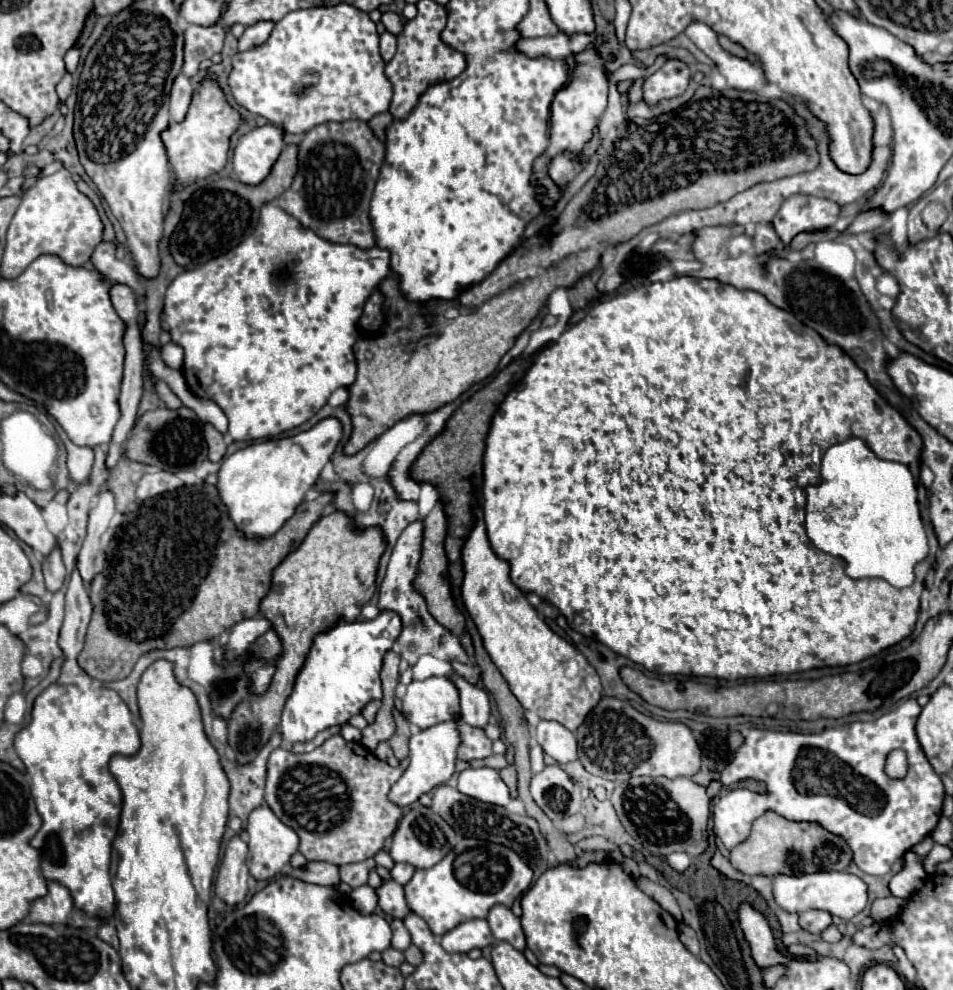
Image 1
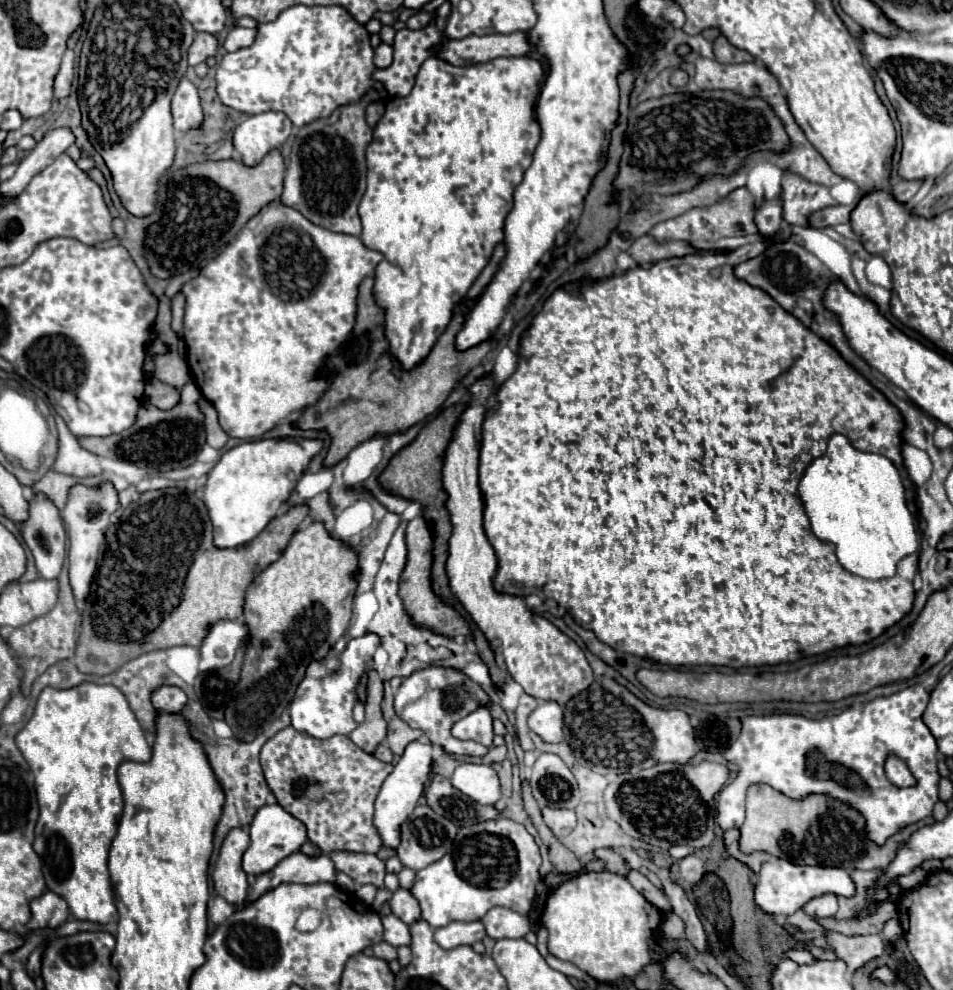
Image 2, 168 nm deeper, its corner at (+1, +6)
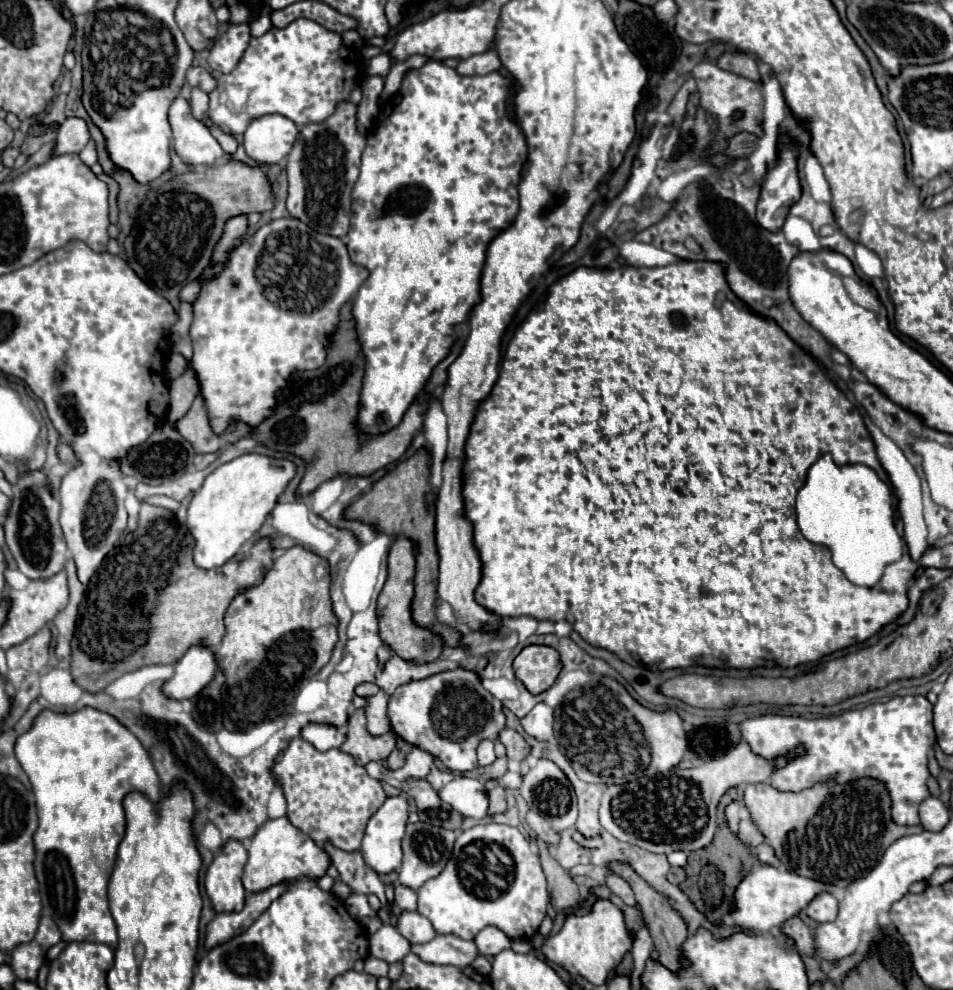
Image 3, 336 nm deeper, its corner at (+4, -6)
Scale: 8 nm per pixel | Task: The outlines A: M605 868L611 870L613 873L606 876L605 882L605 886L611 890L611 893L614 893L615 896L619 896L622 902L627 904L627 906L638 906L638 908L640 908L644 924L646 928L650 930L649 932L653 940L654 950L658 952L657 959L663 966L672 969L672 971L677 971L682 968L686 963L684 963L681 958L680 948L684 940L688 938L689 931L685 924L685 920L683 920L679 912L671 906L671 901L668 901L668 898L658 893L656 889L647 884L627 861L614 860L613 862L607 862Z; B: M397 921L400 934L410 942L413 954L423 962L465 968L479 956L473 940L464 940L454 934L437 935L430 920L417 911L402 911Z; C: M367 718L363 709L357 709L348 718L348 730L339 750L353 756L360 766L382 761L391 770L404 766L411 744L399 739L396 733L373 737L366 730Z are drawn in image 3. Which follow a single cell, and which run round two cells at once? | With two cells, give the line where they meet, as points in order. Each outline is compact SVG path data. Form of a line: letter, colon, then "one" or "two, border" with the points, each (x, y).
A: two, border (613, 873), (619, 875), (627, 883), (632, 890), (637, 905)
B: two, border (437, 935), (423, 943), (411, 945)
C: two, border (398, 738), (391, 750), (384, 762)

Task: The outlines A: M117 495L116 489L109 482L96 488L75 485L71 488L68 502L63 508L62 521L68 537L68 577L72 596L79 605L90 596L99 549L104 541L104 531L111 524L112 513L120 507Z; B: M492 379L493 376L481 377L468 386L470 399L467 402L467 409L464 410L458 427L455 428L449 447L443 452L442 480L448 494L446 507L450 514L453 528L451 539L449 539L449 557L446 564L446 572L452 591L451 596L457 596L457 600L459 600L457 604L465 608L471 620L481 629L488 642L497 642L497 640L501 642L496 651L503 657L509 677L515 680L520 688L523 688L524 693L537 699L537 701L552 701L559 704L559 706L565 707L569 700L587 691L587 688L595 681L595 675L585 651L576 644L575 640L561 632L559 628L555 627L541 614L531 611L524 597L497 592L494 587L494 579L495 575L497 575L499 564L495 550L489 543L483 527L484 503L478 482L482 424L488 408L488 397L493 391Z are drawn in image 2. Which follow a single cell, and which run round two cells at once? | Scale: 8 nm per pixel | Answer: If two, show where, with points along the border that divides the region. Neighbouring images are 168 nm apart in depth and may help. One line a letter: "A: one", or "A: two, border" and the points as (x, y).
A: one
B: one

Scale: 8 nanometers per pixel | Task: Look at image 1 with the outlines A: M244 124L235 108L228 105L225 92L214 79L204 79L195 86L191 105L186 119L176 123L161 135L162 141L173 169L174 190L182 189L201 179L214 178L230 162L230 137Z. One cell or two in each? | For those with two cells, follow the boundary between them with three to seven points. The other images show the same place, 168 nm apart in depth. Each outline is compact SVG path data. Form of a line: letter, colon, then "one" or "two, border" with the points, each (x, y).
A: one

